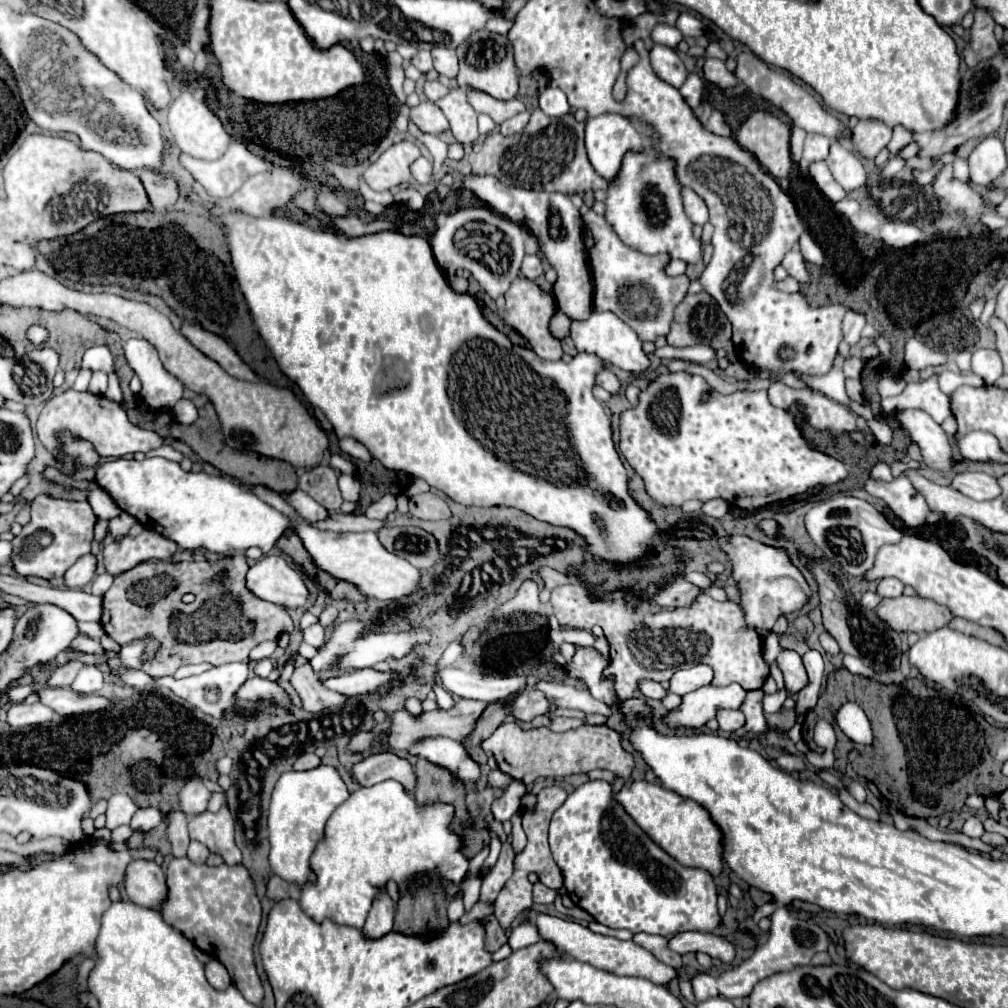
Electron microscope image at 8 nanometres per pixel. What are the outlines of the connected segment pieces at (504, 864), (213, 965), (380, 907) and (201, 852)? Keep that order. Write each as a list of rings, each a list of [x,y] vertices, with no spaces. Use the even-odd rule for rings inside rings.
[[[504,842],[496,866],[492,868],[492,872],[488,872],[488,874],[484,876],[482,892],[480,892],[480,900],[482,900],[482,902],[494,902],[494,900],[496,900],[498,892],[502,890],[502,886],[506,884],[506,880],[508,880],[510,874],[512,874],[512,858],[514,858],[512,846],[510,846],[510,842]]]
[[[210,960],[206,964],[206,978],[216,990],[226,990],[228,986],[232,986],[232,980],[230,980],[230,974],[228,974],[226,966],[218,960]]]
[[[380,888],[378,896],[372,902],[372,908],[368,912],[366,924],[364,924],[364,936],[368,938],[380,938],[392,930],[392,920],[394,920],[394,902],[388,896],[384,888]]]
[[[192,842],[190,848],[188,848],[188,858],[194,862],[194,864],[204,864],[206,858],[208,858],[208,848],[200,842]]]

